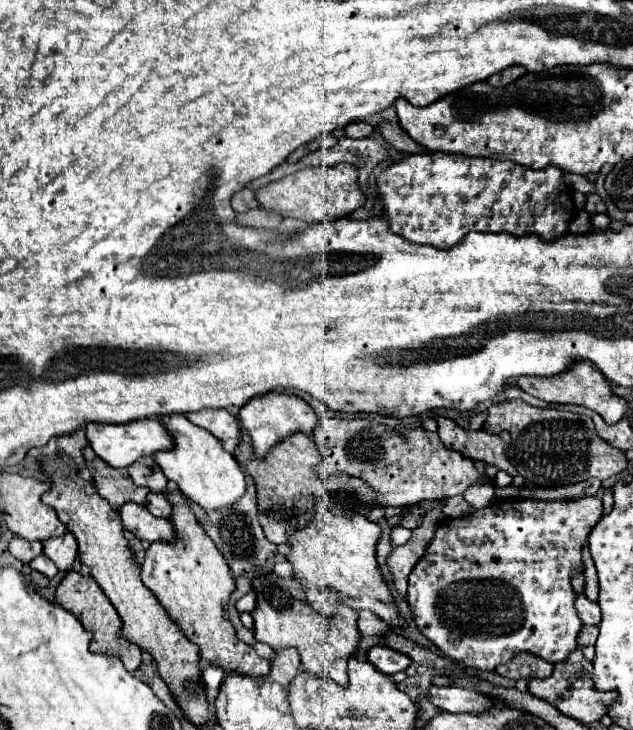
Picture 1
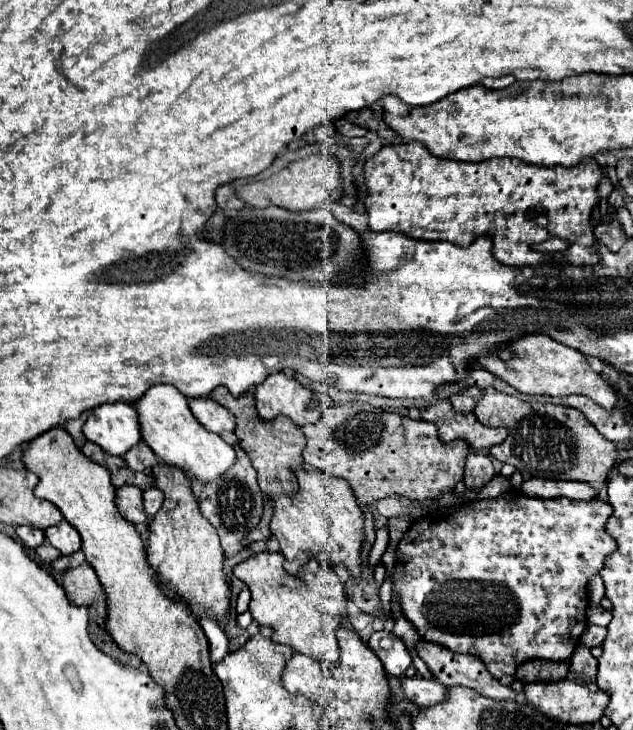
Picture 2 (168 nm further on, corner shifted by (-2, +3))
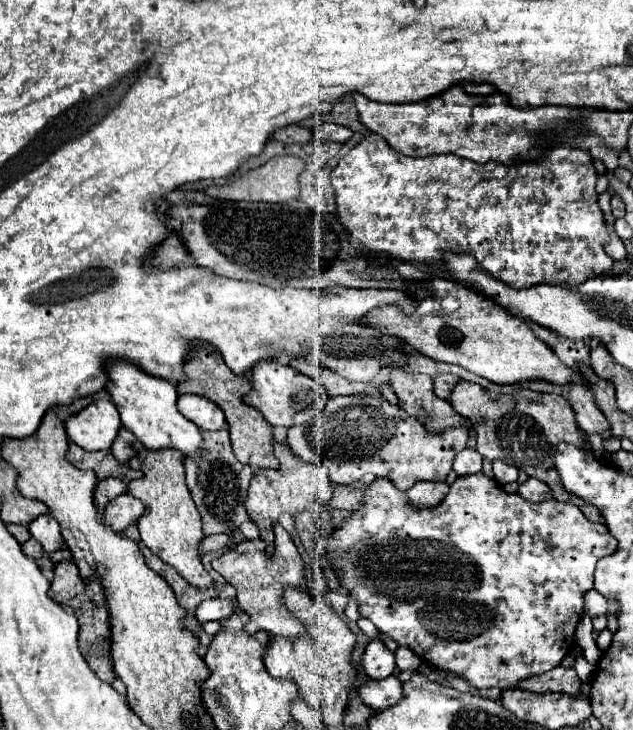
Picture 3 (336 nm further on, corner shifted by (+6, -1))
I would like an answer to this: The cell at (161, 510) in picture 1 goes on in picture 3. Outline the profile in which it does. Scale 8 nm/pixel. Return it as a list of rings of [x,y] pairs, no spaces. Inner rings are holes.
[[[119,495],[103,511],[99,511],[101,519],[113,529],[113,531],[123,531],[127,525],[135,523],[143,513],[143,503],[131,495]]]

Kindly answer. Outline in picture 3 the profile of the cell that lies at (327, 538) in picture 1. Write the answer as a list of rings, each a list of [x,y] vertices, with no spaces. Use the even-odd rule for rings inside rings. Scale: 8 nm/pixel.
[[[275,439],[275,455],[279,459],[279,469],[257,469],[251,475],[245,507],[249,517],[257,523],[261,539],[267,543],[267,549],[273,551],[273,525],[279,521],[279,515],[285,513],[301,513],[311,507],[311,503],[323,507],[327,505],[327,499],[333,495],[333,485],[329,481],[325,467],[315,467],[311,463],[303,463],[289,447],[287,443],[279,443]]]

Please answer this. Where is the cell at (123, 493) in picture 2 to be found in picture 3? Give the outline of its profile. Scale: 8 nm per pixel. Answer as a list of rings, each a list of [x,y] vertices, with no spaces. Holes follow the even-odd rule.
[[[113,477],[113,479],[103,479],[103,481],[97,483],[93,499],[95,499],[95,505],[99,509],[103,509],[109,503],[109,499],[115,499],[115,497],[119,497],[123,493],[125,493],[125,483],[121,479]]]

